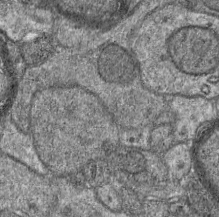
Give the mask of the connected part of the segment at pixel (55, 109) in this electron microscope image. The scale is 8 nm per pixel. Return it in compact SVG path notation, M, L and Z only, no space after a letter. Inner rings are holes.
M51 87L37 91L30 109L30 134L51 176L69 176L90 161L106 159L120 146L119 127L99 98L78 87Z

